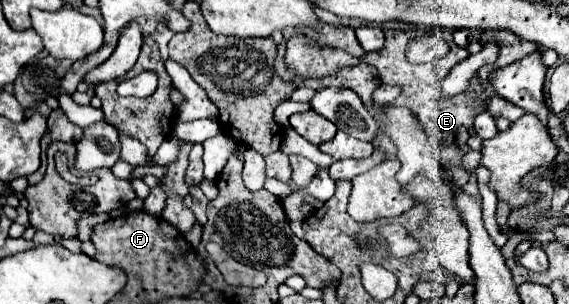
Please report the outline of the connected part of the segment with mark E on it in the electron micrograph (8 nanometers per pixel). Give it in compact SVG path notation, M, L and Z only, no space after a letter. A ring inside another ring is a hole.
M384 30L384 36L386 36L386 42L382 46L382 50L378 52L366 52L360 60L364 60L366 64L374 64L378 68L378 76L382 84L398 84L402 86L402 94L392 102L394 106L404 106L404 108L410 108L414 112L414 116L422 122L426 134L428 134L428 140L438 148L438 154L440 154L440 160L444 162L446 168L450 168L452 164L460 166L460 160L462 156L470 150L466 146L466 140L468 140L468 128L472 126L474 122L474 116L478 116L478 112L482 110L474 110L472 104L476 104L468 90L454 96L454 98L444 98L440 88L438 88L438 82L442 78L448 76L448 72L452 70L452 66L456 66L460 60L464 60L468 56L468 52L460 46L456 46L450 36L448 36L448 54L438 58L438 60L432 60L432 62L426 62L426 64L410 64L404 56L404 50L406 50L406 44L410 40L410 32L402 32L402 30ZM390 34L396 34L396 40L392 40Z

